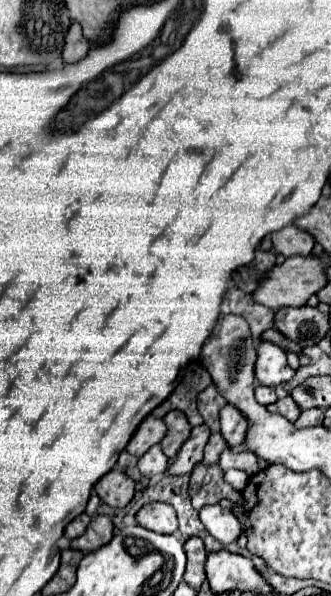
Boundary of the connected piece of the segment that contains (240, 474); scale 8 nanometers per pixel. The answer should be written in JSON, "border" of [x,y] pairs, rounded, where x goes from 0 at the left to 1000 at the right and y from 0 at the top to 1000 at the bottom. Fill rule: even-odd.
{"border":[[[695,787],[680,792],[677,805],[695,810],[713,822],[731,824],[749,810],[752,799],[737,790]]]}

